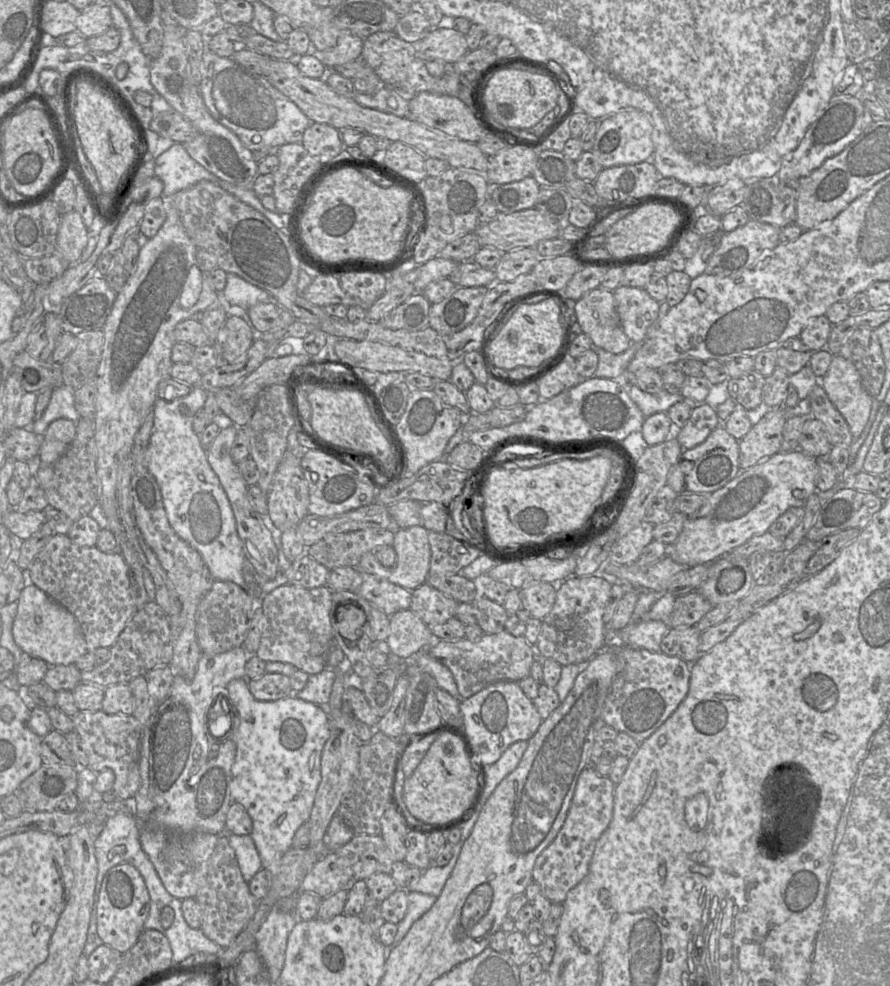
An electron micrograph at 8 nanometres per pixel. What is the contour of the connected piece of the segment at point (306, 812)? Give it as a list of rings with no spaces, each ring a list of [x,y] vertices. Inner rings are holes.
[[[239,678],[227,685],[223,711],[230,717],[229,730],[234,724],[236,754],[231,768],[230,795],[232,801],[242,805],[251,817],[253,839],[262,868],[278,873],[283,854],[292,847],[296,830],[310,817],[317,787],[321,780],[321,753],[329,737],[326,707],[299,699],[295,695],[272,701],[259,701],[248,688],[248,679]]]

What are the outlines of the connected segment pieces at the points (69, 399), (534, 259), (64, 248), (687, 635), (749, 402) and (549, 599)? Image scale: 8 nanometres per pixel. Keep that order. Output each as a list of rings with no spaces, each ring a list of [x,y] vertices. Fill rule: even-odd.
[[[64,385],[54,388],[41,418],[23,428],[42,436],[54,420],[65,418],[77,424],[80,415],[74,406],[74,390]]]
[[[535,247],[508,251],[494,268],[496,281],[513,281],[519,275],[531,272],[540,259],[542,258]]]
[[[73,210],[61,216],[56,239],[56,253],[71,264],[79,259],[88,243],[88,228],[81,215]]]
[[[695,626],[670,628],[661,641],[661,652],[694,663],[700,657],[701,633]]]
[[[754,369],[739,378],[730,378],[727,390],[736,405],[742,405],[746,410],[751,410],[763,403],[762,388],[764,384],[765,377]]]
[[[530,583],[519,591],[522,607],[530,617],[542,620],[552,610],[556,590],[551,583]]]

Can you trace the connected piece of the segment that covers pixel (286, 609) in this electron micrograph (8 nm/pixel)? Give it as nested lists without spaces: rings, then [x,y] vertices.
[[[286,584],[265,594],[261,600],[261,639],[256,655],[263,661],[290,663],[309,675],[322,672],[327,667],[327,657],[334,645],[334,634],[330,620],[332,591],[327,586],[304,588]]]

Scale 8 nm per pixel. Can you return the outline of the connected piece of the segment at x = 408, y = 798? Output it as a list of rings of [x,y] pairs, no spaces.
[[[451,733],[436,736],[413,774],[405,778],[402,810],[418,820],[441,823],[459,815],[476,790],[476,772],[463,751],[460,739]]]

